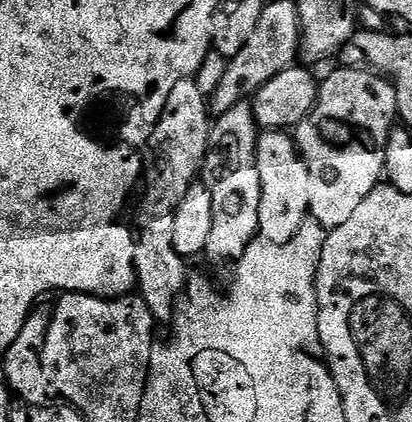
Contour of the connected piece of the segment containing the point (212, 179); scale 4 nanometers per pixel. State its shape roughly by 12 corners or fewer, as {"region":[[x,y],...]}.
{"region":[[247,103],[218,114],[201,177],[205,257],[237,263],[259,237],[260,132]]}

